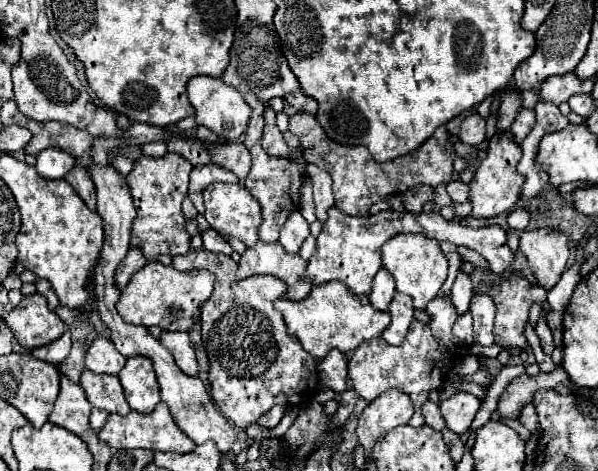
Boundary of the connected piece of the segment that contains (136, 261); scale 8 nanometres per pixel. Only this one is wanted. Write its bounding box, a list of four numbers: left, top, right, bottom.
[115,246,147,288]

